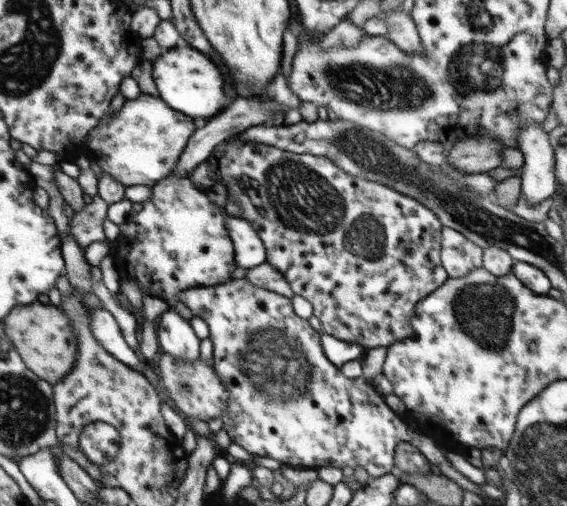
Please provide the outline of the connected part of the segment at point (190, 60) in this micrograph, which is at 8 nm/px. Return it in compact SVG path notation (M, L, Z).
M190 45L163 50L162 55L152 63L152 75L159 97L171 108L192 116L199 124L214 118L215 114L223 110L223 72L215 66L215 61Z

